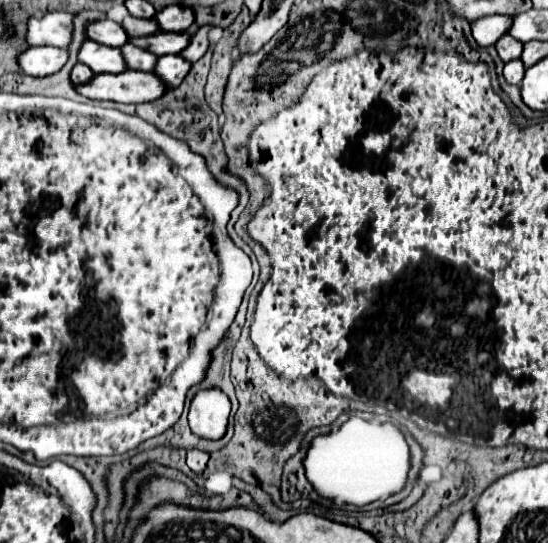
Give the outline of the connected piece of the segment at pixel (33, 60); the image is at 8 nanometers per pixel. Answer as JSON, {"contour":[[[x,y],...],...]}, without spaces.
{"contour":[[[29,47],[19,53],[19,67],[23,73],[33,77],[45,77],[57,73],[67,61],[67,49],[59,47]]]}

